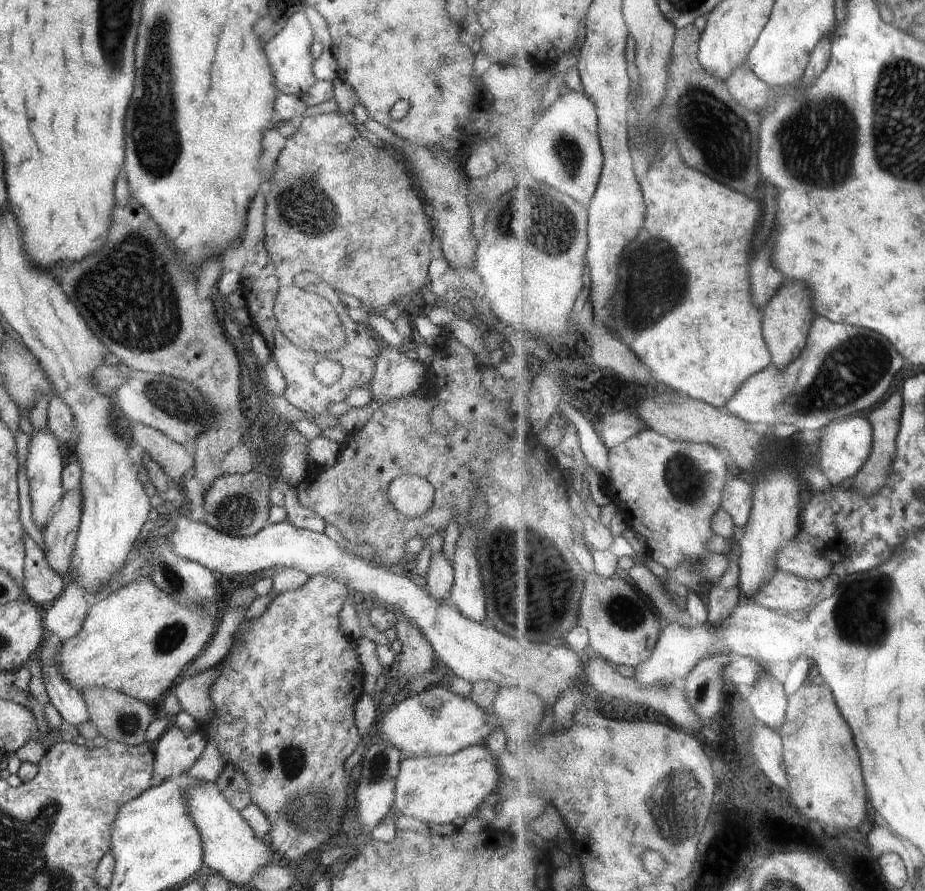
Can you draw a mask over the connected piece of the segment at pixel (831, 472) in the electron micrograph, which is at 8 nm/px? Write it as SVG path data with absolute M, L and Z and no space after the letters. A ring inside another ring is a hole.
M855 415L838 418L826 428L826 432L820 440L821 458L819 466L833 486L842 486L847 478L855 480L862 468L868 464L872 458L872 452L874 452L874 431L874 426L872 426L869 417L864 418L864 416Z

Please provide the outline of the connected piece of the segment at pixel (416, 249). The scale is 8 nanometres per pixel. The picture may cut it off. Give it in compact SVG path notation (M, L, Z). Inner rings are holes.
M338 112L316 114L310 117L303 117L299 121L299 127L296 134L286 141L280 158L278 158L278 168L274 178L270 180L270 188L266 194L266 210L265 212L265 235L264 248L268 252L268 258L275 268L276 278L279 280L279 295L276 302L282 302L282 294L284 290L288 292L288 288L292 288L292 280L296 274L301 271L310 270L316 272L326 284L329 284L338 293L348 294L358 298L368 311L376 311L381 313L393 303L398 303L401 300L416 300L422 299L422 289L430 280L428 276L428 266L432 261L430 252L432 252L433 231L427 225L428 214L425 211L423 200L418 200L420 195L414 190L417 190L413 184L412 178L407 175L403 164L399 162L397 157L389 150L377 148L363 137L358 132L356 126L352 125L345 116Z

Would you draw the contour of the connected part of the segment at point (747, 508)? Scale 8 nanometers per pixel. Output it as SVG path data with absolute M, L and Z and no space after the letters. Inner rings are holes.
M740 478L728 480L722 509L728 510L734 516L734 522L740 528L746 528L752 518L754 510L754 489L755 486Z

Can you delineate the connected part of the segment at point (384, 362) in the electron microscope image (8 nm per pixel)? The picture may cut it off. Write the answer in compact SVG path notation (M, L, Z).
M372 326L370 328L375 332L378 339L378 358L376 358L375 375L370 383L370 394L372 401L383 405L392 400L398 400L402 396L414 395L422 388L426 382L426 376L430 368L426 364L422 364L420 360L411 360L399 352L395 346L385 344L380 336L380 331L375 331Z

